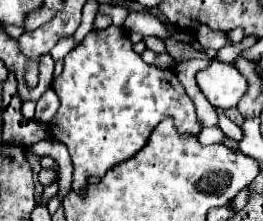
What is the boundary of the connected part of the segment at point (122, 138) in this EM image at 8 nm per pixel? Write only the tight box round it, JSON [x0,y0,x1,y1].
[51,25,201,191]

